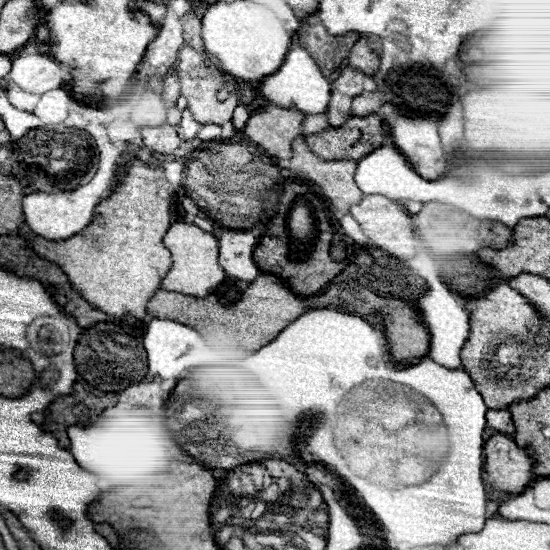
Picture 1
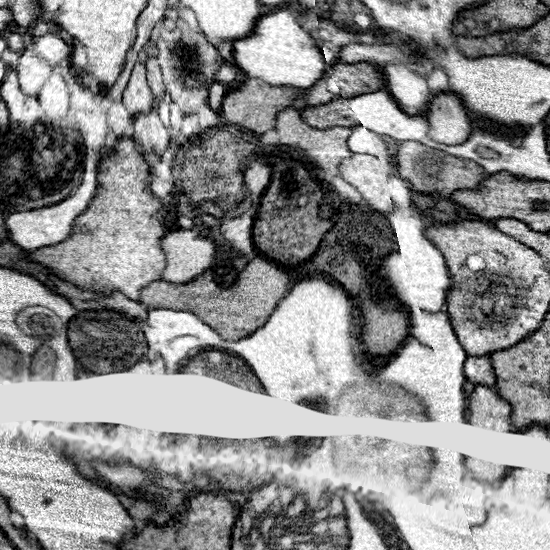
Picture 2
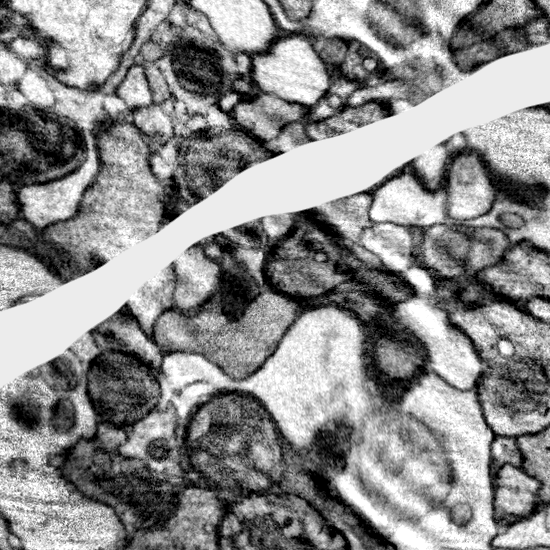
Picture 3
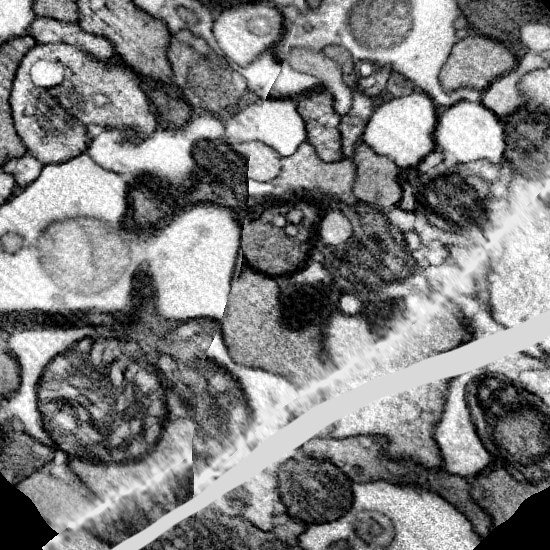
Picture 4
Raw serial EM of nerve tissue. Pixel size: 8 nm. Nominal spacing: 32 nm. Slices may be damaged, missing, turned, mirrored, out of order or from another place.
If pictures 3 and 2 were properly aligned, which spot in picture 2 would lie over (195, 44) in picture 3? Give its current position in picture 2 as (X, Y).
(184, 37)

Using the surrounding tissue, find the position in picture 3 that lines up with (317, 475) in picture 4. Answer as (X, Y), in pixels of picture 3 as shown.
(131, 375)

